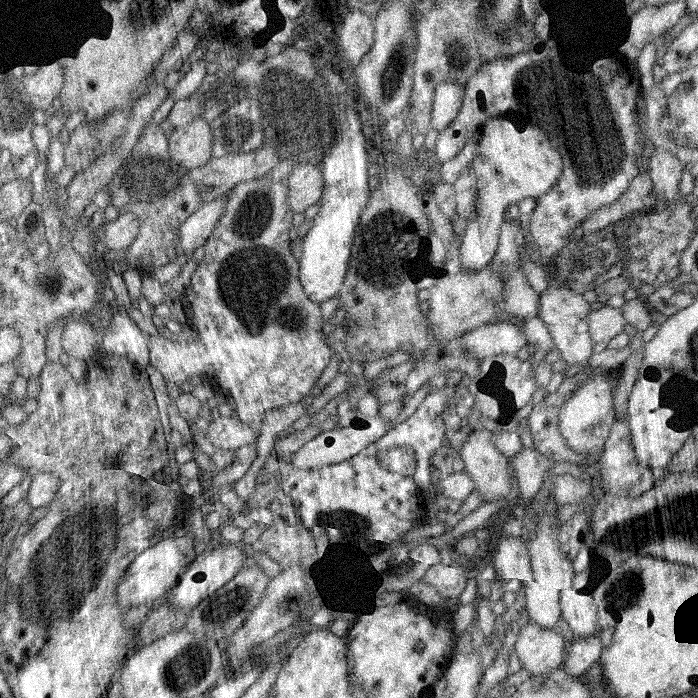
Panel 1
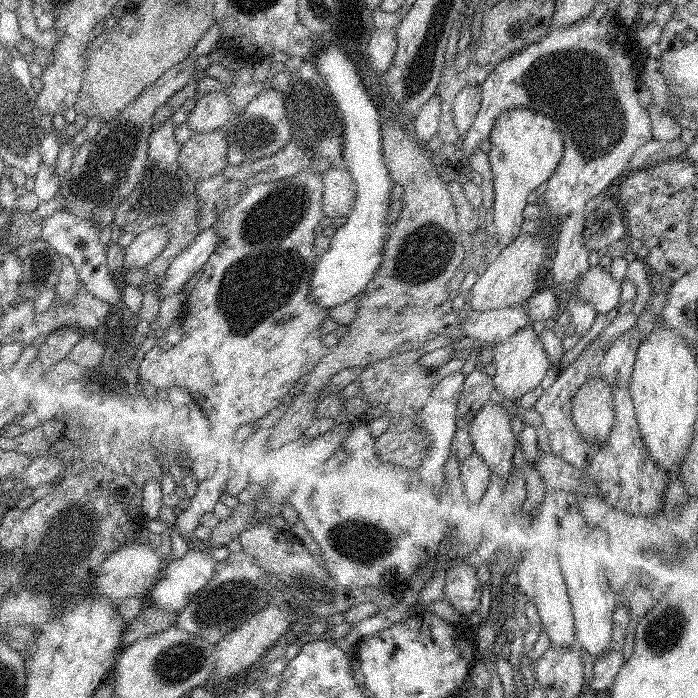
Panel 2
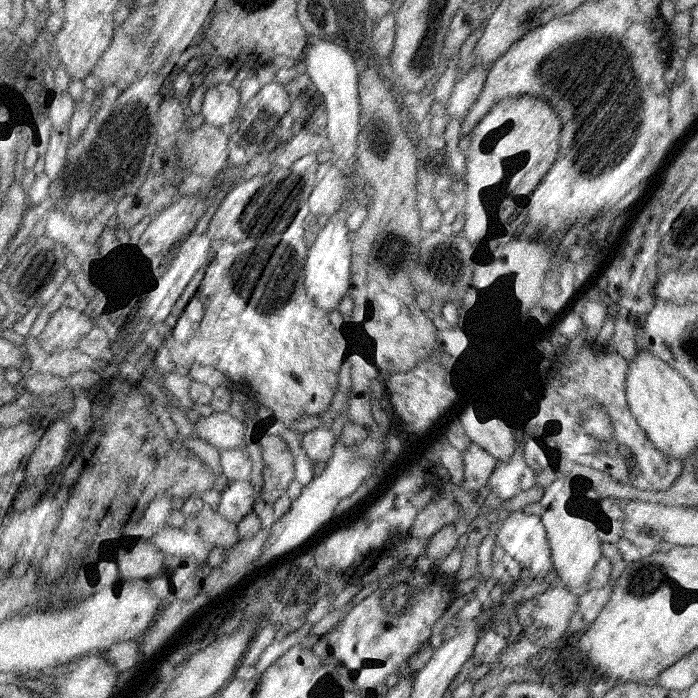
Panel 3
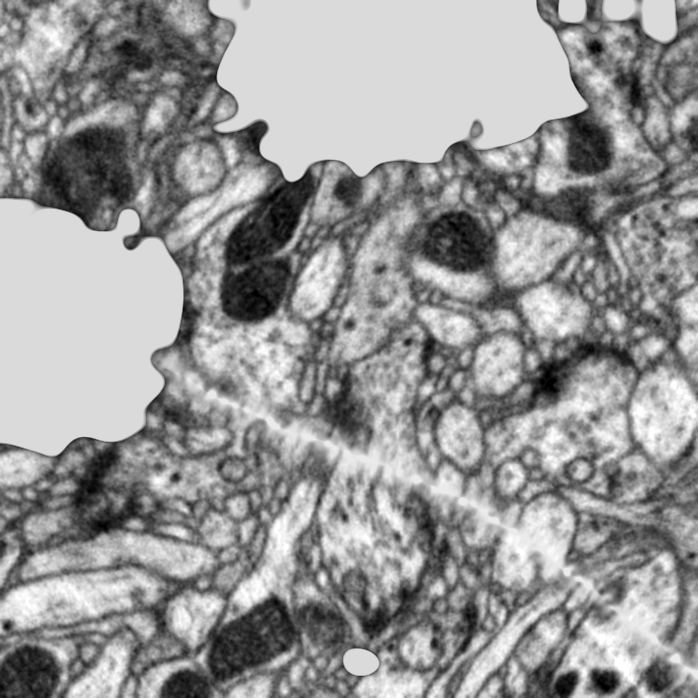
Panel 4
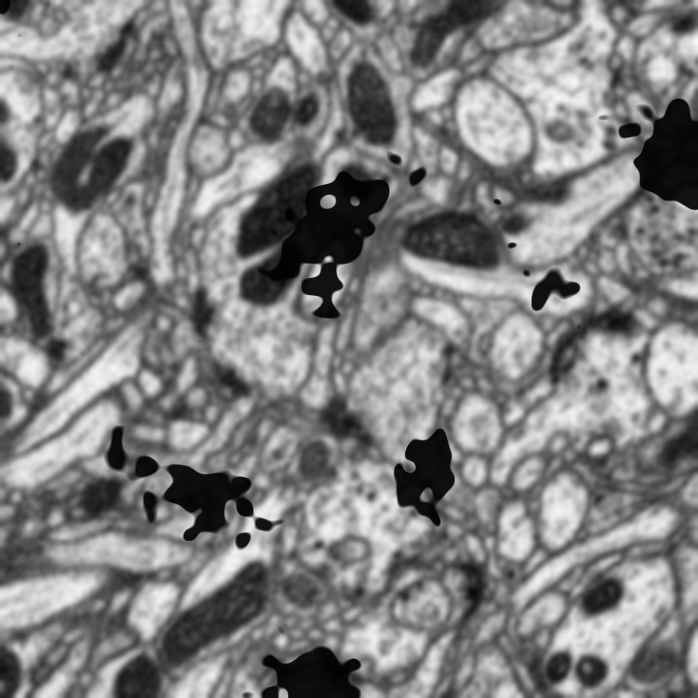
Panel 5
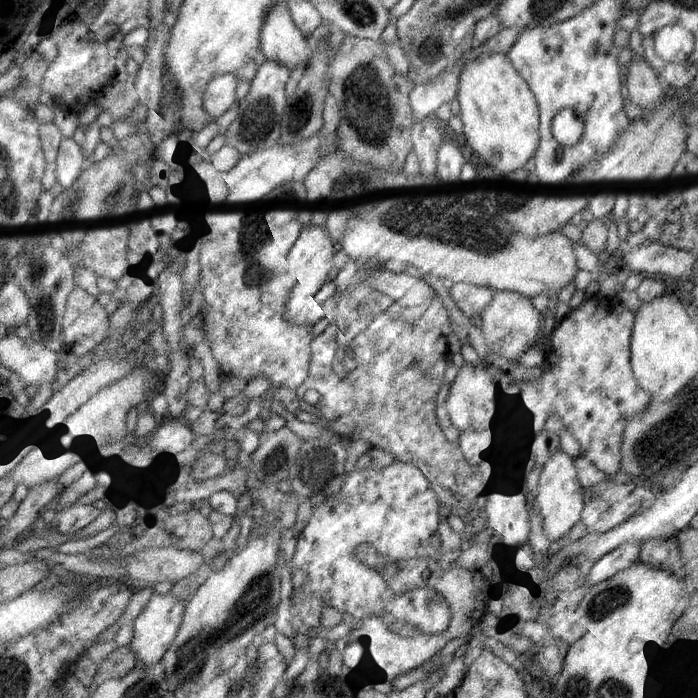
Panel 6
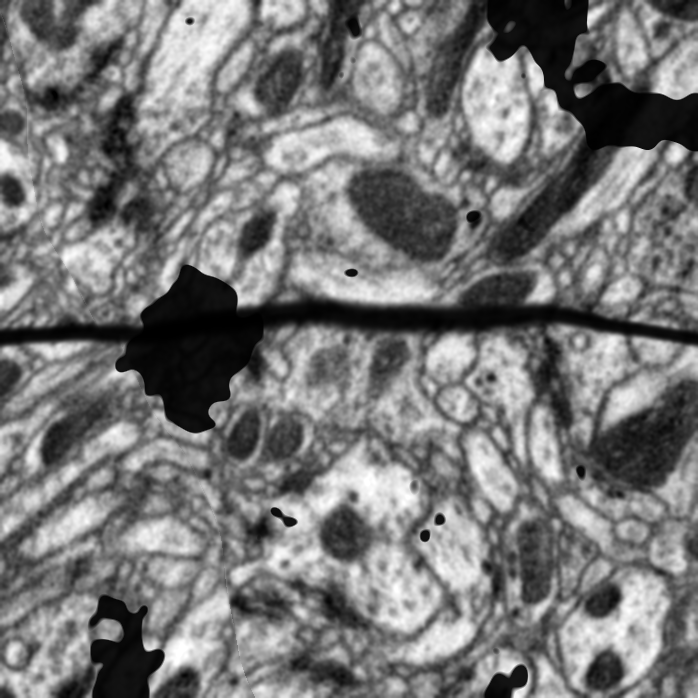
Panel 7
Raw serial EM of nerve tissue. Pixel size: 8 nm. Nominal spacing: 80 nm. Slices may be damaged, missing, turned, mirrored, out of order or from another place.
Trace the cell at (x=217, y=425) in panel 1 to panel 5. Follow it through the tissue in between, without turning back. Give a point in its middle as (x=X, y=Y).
(x=182, y=436)

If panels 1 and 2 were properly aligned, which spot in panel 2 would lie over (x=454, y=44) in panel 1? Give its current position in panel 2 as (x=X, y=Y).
(x=469, y=61)

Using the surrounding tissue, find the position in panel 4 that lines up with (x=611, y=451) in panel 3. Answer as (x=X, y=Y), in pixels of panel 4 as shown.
(x=596, y=470)

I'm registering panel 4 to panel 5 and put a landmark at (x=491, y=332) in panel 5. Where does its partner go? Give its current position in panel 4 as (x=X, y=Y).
(x=478, y=338)

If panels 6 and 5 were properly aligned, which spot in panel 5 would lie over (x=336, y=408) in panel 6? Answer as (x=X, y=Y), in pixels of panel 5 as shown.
(x=330, y=407)

